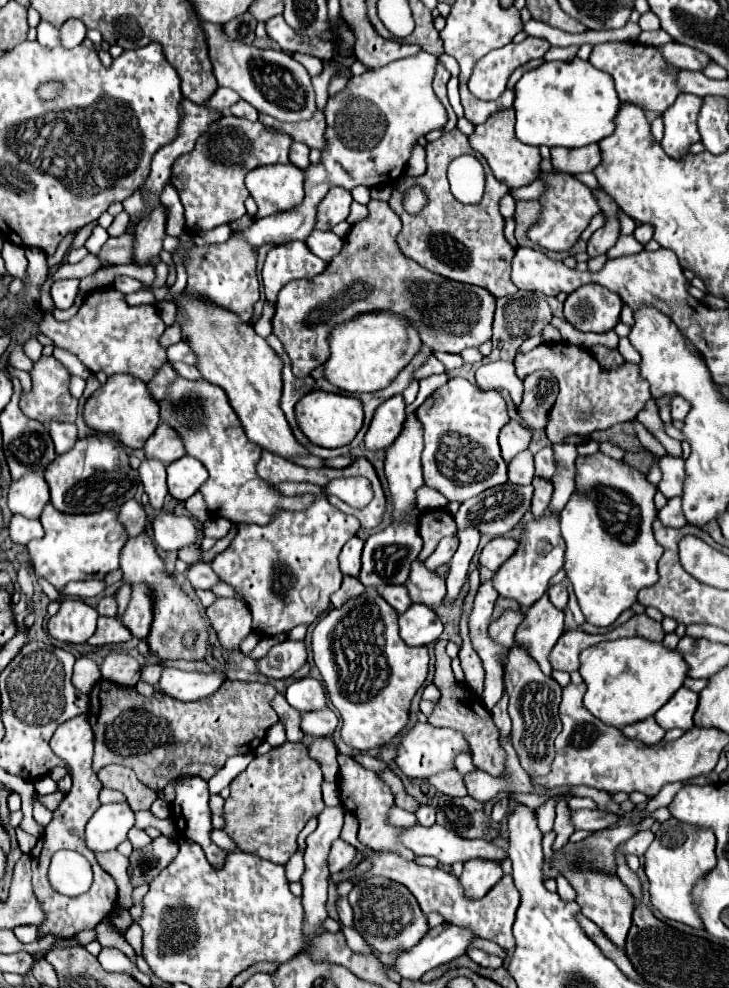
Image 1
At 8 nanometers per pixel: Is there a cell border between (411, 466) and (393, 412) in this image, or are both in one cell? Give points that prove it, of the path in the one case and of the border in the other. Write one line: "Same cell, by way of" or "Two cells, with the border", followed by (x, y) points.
Two cells, with the border (386, 450), (393, 444), (393, 441), (397, 439), (398, 434), (401, 433), (403, 423), (406, 419), (407, 411)

